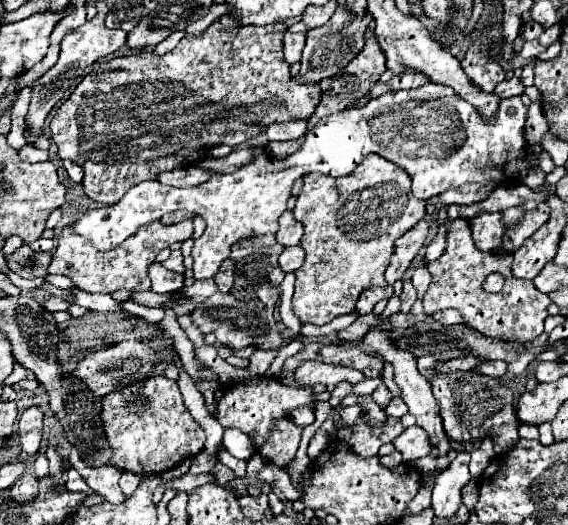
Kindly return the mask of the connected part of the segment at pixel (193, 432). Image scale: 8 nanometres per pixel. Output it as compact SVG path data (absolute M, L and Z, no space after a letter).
M149 376L145 380L137 380L129 386L123 386L121 390L113 390L111 394L103 396L101 422L107 436L107 446L113 452L107 466L115 466L133 474L157 474L175 468L183 460L197 456L205 444L205 432L183 406L177 382L165 376Z

